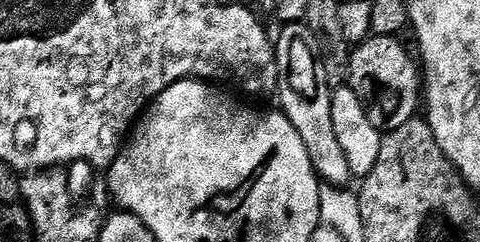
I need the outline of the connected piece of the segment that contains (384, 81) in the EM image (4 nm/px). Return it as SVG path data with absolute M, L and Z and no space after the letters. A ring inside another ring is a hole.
M371 35L362 45L356 45L351 57L351 85L354 96L364 103L371 103L379 88L388 89L399 96L399 105L403 108L403 117L416 116L415 108L421 105L421 69L416 58L407 54L407 49L392 35Z

